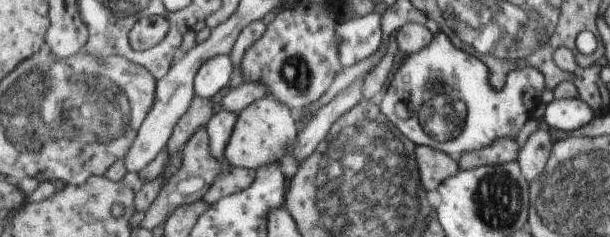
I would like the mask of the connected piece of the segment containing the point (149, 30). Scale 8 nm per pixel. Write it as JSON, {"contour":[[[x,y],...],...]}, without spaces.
{"contour":[[[146,16],[137,22],[131,33],[131,45],[134,50],[148,50],[163,43],[171,22],[165,16]]]}

